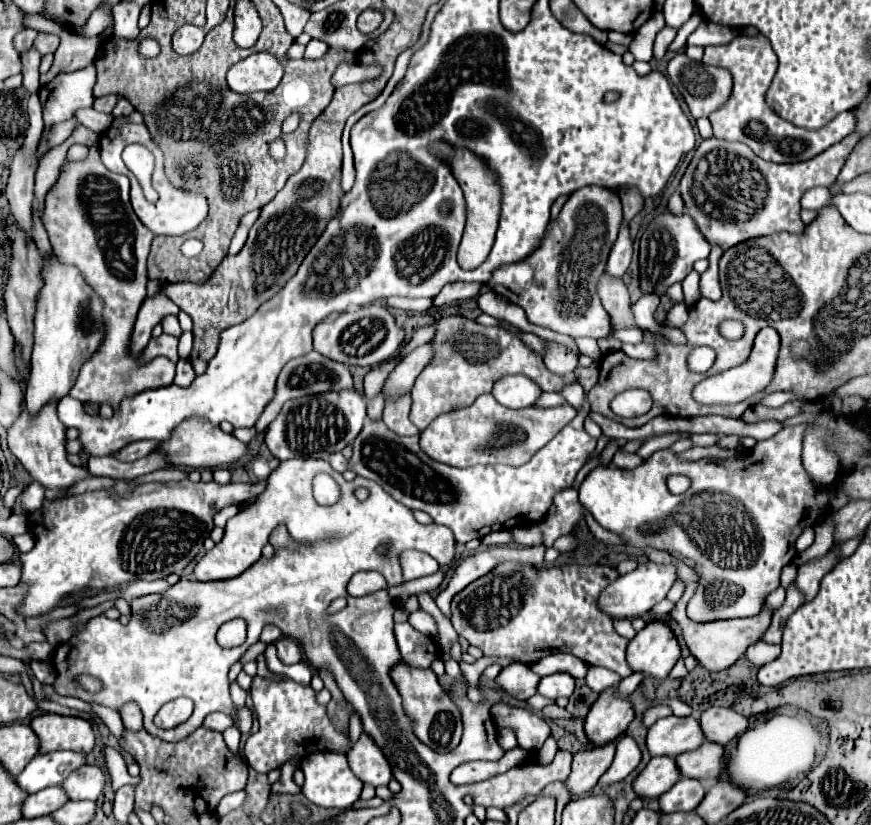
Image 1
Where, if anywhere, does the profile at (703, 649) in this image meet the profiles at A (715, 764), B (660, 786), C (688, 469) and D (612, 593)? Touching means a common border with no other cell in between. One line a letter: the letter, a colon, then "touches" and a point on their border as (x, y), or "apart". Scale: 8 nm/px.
A: apart
B: apart
C: touches (717, 619)
D: touches (664, 563)

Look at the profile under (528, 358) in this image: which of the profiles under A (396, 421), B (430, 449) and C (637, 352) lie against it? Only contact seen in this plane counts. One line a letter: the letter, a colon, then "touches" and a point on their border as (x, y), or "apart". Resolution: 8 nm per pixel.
A: touches (409, 417)
B: touches (454, 410)
C: apart

